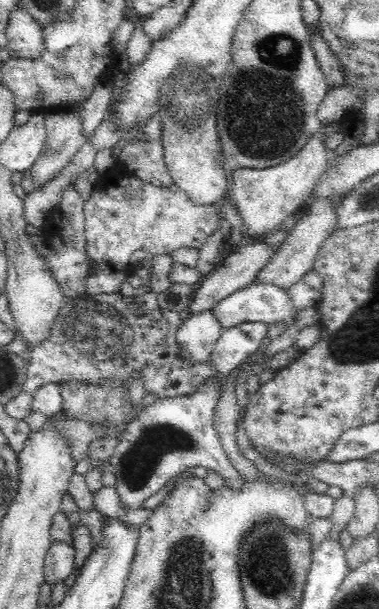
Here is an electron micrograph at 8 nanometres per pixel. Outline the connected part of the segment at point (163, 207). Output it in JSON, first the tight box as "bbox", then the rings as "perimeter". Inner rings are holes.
{"bbox":[83,169,221,296],"perimeter":[[[111,169],[98,177],[92,188],[91,196],[85,203],[83,213],[85,216],[85,235],[88,241],[88,257],[96,263],[96,273],[90,273],[85,295],[96,296],[119,292],[118,285],[128,279],[140,267],[140,261],[152,259],[152,255],[165,253],[170,255],[178,247],[196,247],[200,249],[210,233],[221,228],[221,217],[216,205],[197,206],[190,201],[178,187],[160,189],[150,183],[136,179],[129,171]]]}

